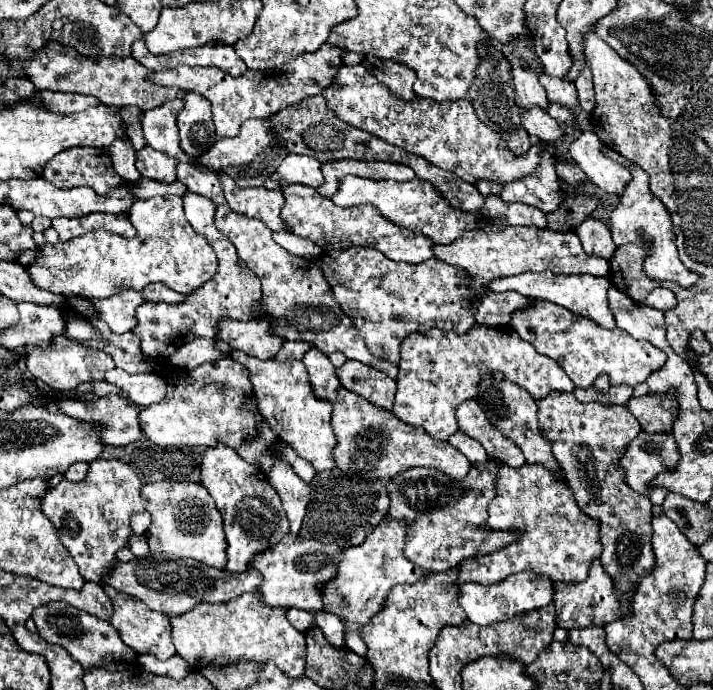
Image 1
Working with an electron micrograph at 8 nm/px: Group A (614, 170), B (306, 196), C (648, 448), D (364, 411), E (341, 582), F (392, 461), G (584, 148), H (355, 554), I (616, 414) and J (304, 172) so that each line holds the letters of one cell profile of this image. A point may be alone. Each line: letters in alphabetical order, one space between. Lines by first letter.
A G
B
C
D F
E H
I
J

